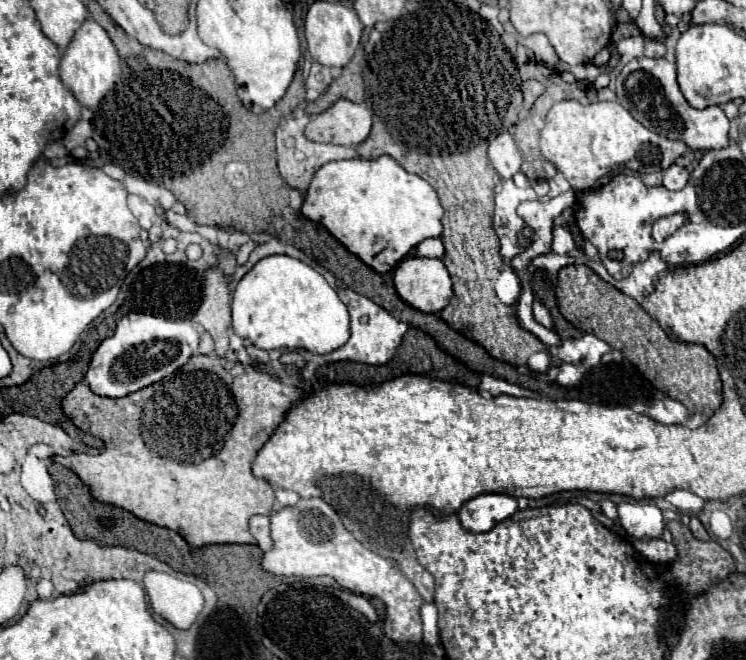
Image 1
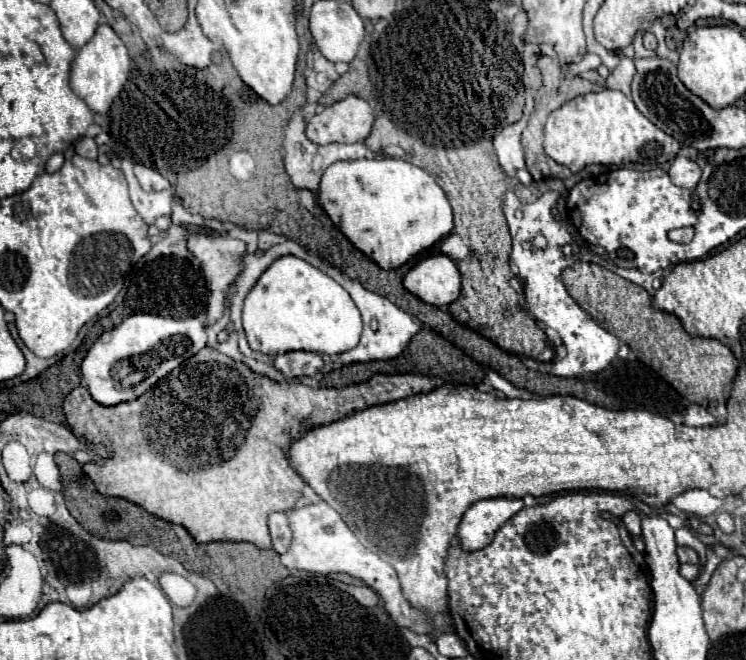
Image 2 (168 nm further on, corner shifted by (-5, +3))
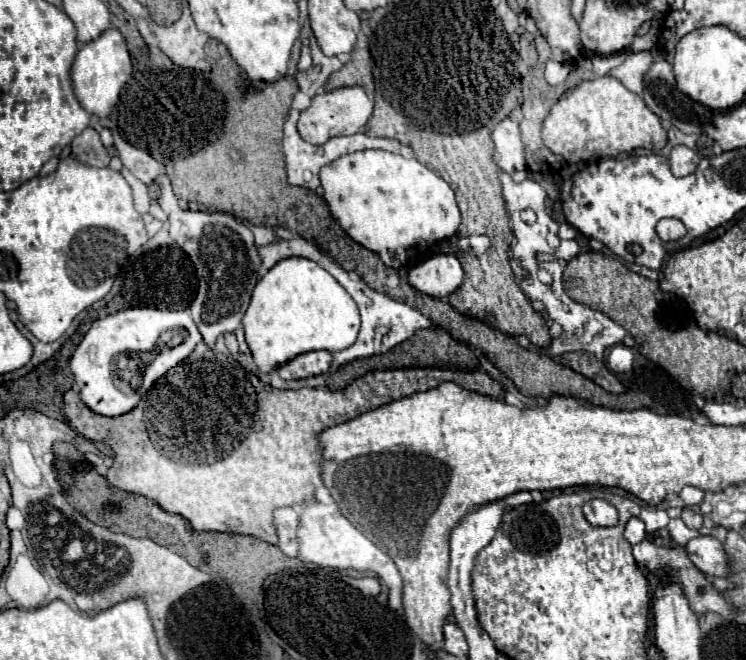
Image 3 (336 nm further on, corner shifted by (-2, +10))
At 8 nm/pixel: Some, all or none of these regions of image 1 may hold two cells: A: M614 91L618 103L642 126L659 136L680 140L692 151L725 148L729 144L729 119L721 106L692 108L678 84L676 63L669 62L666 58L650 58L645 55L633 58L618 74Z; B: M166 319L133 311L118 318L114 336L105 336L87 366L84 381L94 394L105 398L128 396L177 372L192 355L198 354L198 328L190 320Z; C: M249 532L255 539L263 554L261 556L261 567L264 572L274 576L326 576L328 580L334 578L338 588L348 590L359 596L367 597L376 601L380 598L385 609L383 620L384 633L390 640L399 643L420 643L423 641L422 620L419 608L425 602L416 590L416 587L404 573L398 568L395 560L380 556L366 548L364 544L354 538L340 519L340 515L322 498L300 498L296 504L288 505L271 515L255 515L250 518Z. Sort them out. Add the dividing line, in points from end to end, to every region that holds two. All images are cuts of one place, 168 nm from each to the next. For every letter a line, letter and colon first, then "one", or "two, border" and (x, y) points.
A: one
B: one
C: two, border (269, 515), (269, 532), (272, 545), (263, 552)

